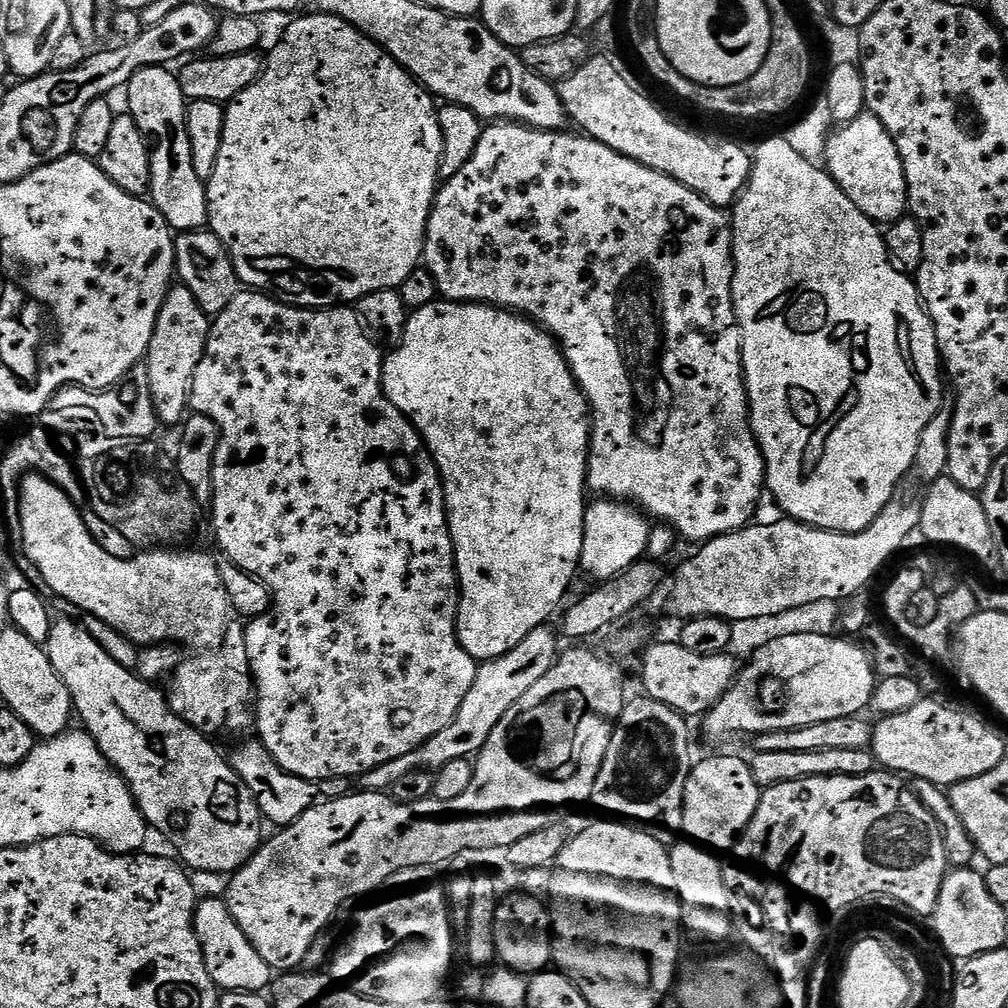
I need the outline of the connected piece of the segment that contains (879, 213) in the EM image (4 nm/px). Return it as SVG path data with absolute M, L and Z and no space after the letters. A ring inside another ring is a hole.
M865 114L854 118L848 124L839 125L828 137L823 163L828 175L834 178L834 182L846 194L846 198L850 198L850 202L854 202L854 206L858 206L858 210L862 210L862 214L876 221L877 225L893 224L909 211L908 183L902 158L898 154L898 146L894 146L894 138L886 134L886 126L882 126L882 122L878 122L876 116Z

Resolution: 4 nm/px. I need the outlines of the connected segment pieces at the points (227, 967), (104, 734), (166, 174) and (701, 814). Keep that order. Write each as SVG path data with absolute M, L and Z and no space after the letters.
M201 899L196 905L192 917L192 928L196 931L198 942L202 946L202 958L210 978L217 989L224 992L263 993L274 979L274 969L254 950L252 943L242 934L242 926L234 922L227 903L220 900Z
M57 619L50 630L50 638L46 645L46 651L50 662L54 666L54 670L58 674L58 678L66 686L68 693L72 695L72 707L75 715L78 717L78 720L80 716L81 722L84 723L81 725L83 725L86 731L94 738L94 742L98 746L101 754L111 762L112 767L119 772L120 777L128 784L128 788L132 792L137 806L140 807L140 813L143 814L149 829L156 831L157 828L157 830L176 847L177 854L175 853L175 855L178 857L179 863L193 873L225 872L225 874L231 874L243 866L243 864L255 854L257 848L259 848L262 843L262 835L260 836L262 817L258 806L254 802L254 798L250 794L250 790L246 790L242 778L238 778L238 774L232 768L231 764L228 763L225 753L223 751L220 753L219 750L212 745L215 743L213 743L209 737L203 736L202 733L194 730L182 718L178 718L178 714L174 714L174 710L170 710L165 695L161 692L161 689L160 692L158 690L159 687L140 679L133 669L129 667L123 668L118 662L114 662L114 659L110 658L110 655L106 654L102 646L85 630L83 623L76 621L75 624L72 620Z
M139 68L128 79L126 93L128 92L127 115L134 118L138 130L142 130L144 139L148 142L148 162L150 168L150 182L147 195L152 205L159 210L162 218L166 218L173 233L199 232L208 223L208 189L205 181L194 174L194 162L190 154L190 134L186 130L186 114L188 109L182 90L180 77L175 71L163 68Z
M708 756L704 761L693 763L684 794L684 828L683 835L709 850L716 848L731 849L740 835L748 829L748 823L758 810L761 788L754 782L748 760L740 756Z

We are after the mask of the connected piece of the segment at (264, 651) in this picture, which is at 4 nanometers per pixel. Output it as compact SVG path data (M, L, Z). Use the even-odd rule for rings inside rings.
M259 290L237 291L235 298L230 302L230 306L226 306L226 310L222 310L211 321L204 353L198 362L198 370L194 370L192 375L192 387L188 389L188 403L193 413L205 415L206 418L212 419L219 428L219 440L212 466L212 501L210 503L212 528L216 531L216 540L220 543L221 550L224 551L222 552L223 555L242 569L245 577L252 579L253 576L254 579L261 580L272 591L272 605L269 606L268 613L265 616L258 617L244 632L244 652L248 655L248 664L252 667L250 676L254 681L254 732L260 743L266 746L266 750L270 750L270 754L276 760L276 765L290 774L301 776L307 780L329 780L339 776L359 778L365 772L374 770L394 758L402 758L416 748L421 748L434 734L446 730L446 726L450 726L450 722L454 722L454 718L462 706L462 698L466 698L466 693L470 691L470 686L474 686L474 678L478 667L477 660L460 645L460 639L456 633L456 611L460 608L460 589L456 579L456 551L452 545L452 535L448 529L448 512L444 508L444 496L430 496L430 498L422 496L422 512L420 514L384 514L384 512L380 512L380 510L386 508L388 500L394 502L392 506L398 506L398 500L396 500L398 496L376 496L378 492L384 492L382 486L390 484L390 480L380 480L380 470L386 466L388 472L392 470L392 474L394 474L394 471L400 468L400 465L405 461L403 452L406 451L406 448L398 448L398 446L406 446L406 444L416 446L414 438L412 438L412 435L416 432L416 427L404 417L403 412L399 412L386 398L384 393L384 356L382 355L382 349L374 342L370 342L370 338L366 338L366 330L356 316L355 307L294 308L292 305L283 303ZM380 500L382 500L384 508L374 506L374 502L378 504Z

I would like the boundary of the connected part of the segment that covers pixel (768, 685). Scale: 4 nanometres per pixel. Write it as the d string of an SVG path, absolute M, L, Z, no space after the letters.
M790 634L776 638L756 650L739 669L737 678L715 706L703 717L704 732L712 740L728 740L731 736L755 738L774 730L794 730L814 726L814 722L830 722L833 718L859 716L872 703L878 675L869 653L848 640L836 640L835 635Z

